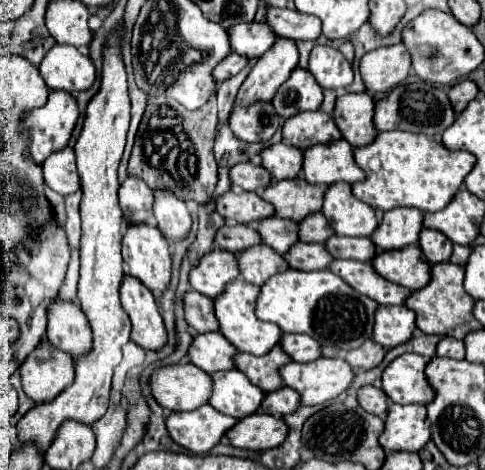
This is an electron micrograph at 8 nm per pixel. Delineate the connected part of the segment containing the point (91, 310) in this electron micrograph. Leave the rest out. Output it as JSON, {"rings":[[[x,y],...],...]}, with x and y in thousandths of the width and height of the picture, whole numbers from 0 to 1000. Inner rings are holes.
{"rings":[[[260,55],[235,60],[210,102],[210,166],[206,191],[190,204],[177,230],[177,251],[165,289],[153,306],[157,349],[169,391],[169,511],[165,511],[165,596],[161,596],[161,643],[190,698],[190,745],[157,762],[153,813],[132,826],[115,847],[70,860],[37,898],[37,936],[66,936],[82,962],[103,949],[124,898],[148,889],[173,902],[190,902],[214,885],[223,868],[227,813],[235,783],[252,766],[252,736],[268,723],[268,681],[247,651],[247,596],[256,587],[247,545],[247,498],[256,494],[256,455],[243,430],[243,374],[239,357],[252,336],[264,260],[268,260],[268,209],[260,145],[252,128],[252,98],[260,81]]]}

